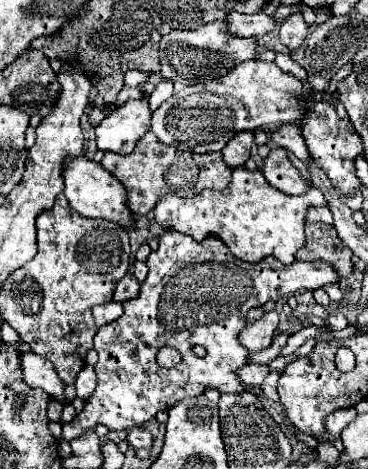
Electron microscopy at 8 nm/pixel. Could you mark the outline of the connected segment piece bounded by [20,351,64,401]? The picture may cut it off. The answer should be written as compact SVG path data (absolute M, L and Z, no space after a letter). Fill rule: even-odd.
M32 351L22 353L20 355L20 369L22 369L22 379L28 385L36 385L40 389L44 389L48 395L52 395L54 399L62 399L64 393L64 385L62 379L58 379L52 363Z

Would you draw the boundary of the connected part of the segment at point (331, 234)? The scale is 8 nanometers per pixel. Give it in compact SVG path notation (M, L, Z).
M308 223L306 225L306 245L296 255L298 261L328 261L336 267L342 279L352 275L352 251L342 245L332 225Z

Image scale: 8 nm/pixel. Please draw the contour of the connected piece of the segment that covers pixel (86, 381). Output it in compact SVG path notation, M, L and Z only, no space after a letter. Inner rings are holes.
M86 365L80 373L78 373L78 379L76 379L76 395L80 399L88 399L92 393L94 393L94 387L96 387L96 373L94 373L94 367L92 365Z

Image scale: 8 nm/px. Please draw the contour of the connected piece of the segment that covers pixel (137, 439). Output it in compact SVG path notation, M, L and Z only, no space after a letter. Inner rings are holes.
M134 427L134 429L128 433L126 441L128 441L134 449L142 449L142 447L148 449L148 447L152 447L152 435L150 435L150 431L144 429L144 427Z

